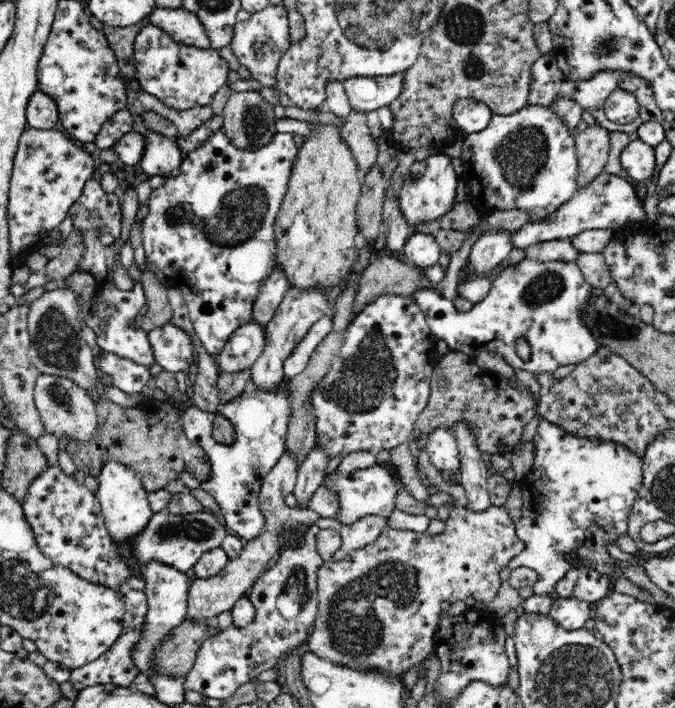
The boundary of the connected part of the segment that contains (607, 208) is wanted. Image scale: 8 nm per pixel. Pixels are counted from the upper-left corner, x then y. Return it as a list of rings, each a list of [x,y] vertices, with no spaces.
[[[603,172],[595,176],[585,187],[577,191],[561,205],[554,208],[548,216],[537,221],[524,224],[520,230],[512,234],[514,247],[526,248],[537,242],[548,240],[570,240],[580,232],[590,229],[616,229],[624,226],[629,220],[640,223],[646,222],[645,213],[638,205],[636,193],[628,183],[616,176]]]

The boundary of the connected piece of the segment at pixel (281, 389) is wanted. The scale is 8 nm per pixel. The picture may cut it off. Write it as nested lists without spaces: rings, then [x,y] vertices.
[[[284,376],[271,389],[258,389],[255,384],[250,383],[238,396],[218,406],[236,430],[236,440],[232,444],[218,444],[214,440],[212,412],[204,411],[191,403],[183,411],[183,429],[186,436],[206,451],[211,465],[210,479],[198,481],[183,476],[183,482],[190,491],[199,489],[208,492],[218,502],[221,509],[219,517],[226,528],[244,543],[260,539],[262,531],[267,528],[258,498],[268,472],[286,450],[286,434],[292,408],[288,379]]]

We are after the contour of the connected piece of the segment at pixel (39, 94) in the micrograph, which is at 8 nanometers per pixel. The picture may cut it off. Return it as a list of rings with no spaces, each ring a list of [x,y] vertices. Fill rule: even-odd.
[[[36,90],[30,96],[26,114],[27,127],[34,129],[59,128],[56,103],[43,90]]]

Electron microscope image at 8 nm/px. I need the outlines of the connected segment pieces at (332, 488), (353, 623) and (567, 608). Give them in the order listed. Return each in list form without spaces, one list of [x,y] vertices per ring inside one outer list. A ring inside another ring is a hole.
[[[377,463],[354,471],[334,470],[324,478],[322,485],[336,497],[339,508],[335,520],[344,526],[351,526],[368,514],[390,519],[392,512],[396,510],[396,500],[401,490],[400,472],[397,467]]]
[[[492,505],[482,512],[457,507],[449,514],[446,531],[436,536],[387,527],[374,544],[354,550],[343,559],[330,557],[321,562],[317,570],[319,608],[314,631],[307,638],[309,651],[353,669],[382,669],[402,677],[432,651],[432,638],[447,605],[469,599],[492,603],[502,582],[500,570],[522,552],[523,544],[505,506]]]
[[[554,596],[553,606],[548,612],[556,622],[566,630],[573,631],[586,624],[592,618],[592,604],[578,598]]]

